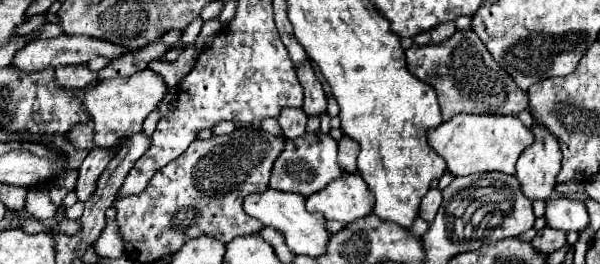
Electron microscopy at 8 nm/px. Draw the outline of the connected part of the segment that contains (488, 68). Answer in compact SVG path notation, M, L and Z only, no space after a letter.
M471 29L457 31L441 45L413 45L405 53L409 71L435 89L443 121L449 121L459 113L517 115L529 107L527 93L517 89L515 81L493 61L493 57L489 57L489 51L477 41L477 35Z

